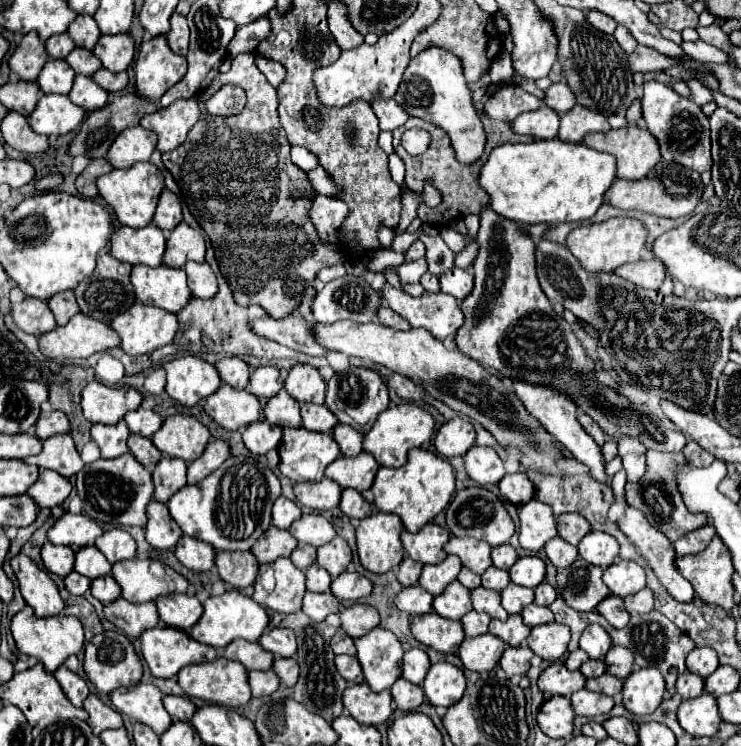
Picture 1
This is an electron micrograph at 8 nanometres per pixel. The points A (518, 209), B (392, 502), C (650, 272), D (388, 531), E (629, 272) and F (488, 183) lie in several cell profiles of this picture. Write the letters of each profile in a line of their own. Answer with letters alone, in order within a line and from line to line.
A F
B
C E
D

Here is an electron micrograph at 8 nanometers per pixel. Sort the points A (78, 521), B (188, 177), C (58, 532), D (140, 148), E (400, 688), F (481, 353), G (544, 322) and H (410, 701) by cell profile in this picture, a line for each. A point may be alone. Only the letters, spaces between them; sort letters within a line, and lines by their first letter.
A C
B
D
E H
F G

